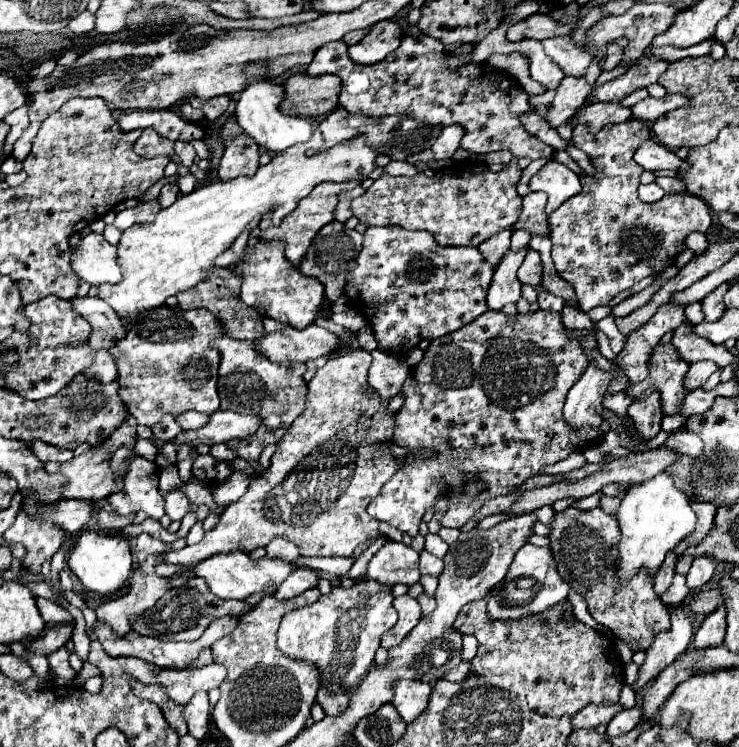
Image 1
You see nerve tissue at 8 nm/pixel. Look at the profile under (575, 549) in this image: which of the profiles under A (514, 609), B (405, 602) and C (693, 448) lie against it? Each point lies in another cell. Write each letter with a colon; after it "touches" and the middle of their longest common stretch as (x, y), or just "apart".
A: touches (556, 569)
B: apart
C: apart

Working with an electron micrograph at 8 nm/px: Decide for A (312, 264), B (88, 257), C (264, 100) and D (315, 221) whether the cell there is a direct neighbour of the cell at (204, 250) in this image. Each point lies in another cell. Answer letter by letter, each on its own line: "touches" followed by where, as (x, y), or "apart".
A: apart
B: touches (120, 271)
C: touches (281, 151)
D: touches (304, 197)

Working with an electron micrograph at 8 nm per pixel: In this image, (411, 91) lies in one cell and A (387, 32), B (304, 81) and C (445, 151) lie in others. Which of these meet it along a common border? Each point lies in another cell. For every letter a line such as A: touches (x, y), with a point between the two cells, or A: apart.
A: touches (372, 64)
B: touches (332, 74)
C: touches (457, 125)

